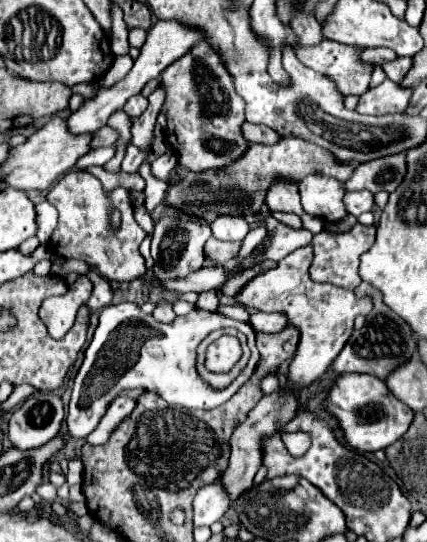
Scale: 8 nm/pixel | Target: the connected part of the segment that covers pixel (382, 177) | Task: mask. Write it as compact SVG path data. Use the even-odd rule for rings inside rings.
M405 153L389 155L385 159L373 159L369 163L361 163L355 167L349 183L345 183L345 189L347 191L369 189L371 193L379 191L393 193L397 185L401 185L405 173L407 173Z

